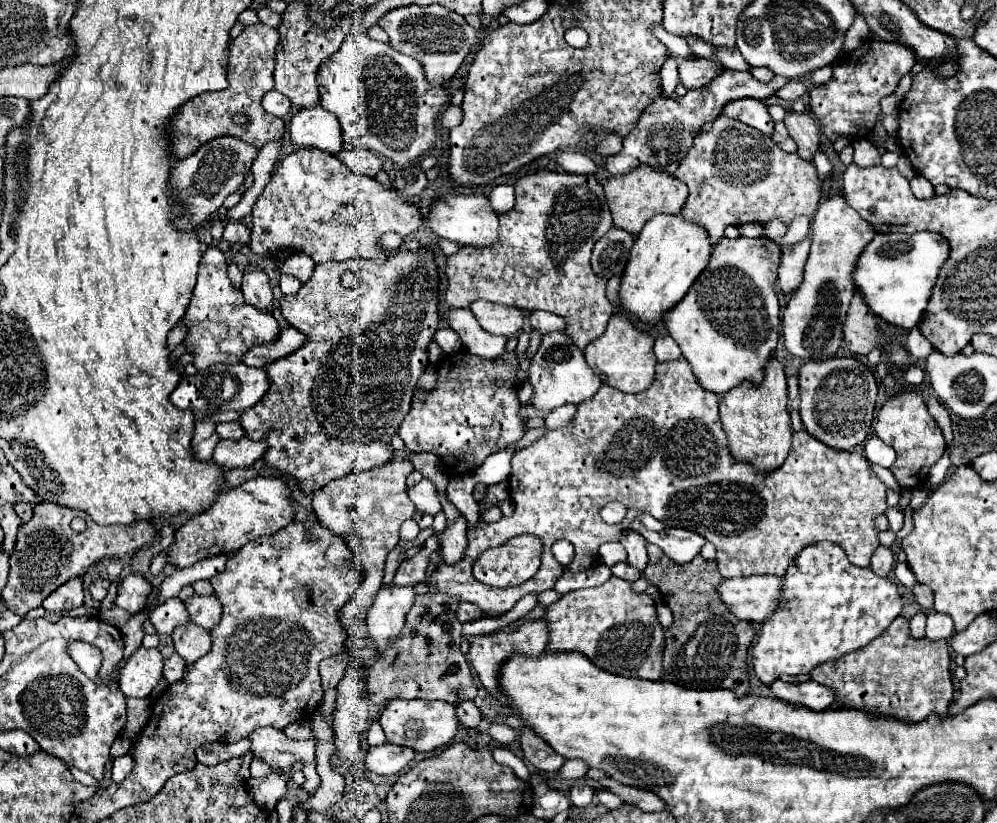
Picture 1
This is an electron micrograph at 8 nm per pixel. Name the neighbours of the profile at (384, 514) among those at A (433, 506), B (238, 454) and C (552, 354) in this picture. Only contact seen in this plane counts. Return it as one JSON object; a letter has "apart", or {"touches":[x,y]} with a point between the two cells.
{"A":{"touches":[411,499]},"B":"apart","C":"apart"}

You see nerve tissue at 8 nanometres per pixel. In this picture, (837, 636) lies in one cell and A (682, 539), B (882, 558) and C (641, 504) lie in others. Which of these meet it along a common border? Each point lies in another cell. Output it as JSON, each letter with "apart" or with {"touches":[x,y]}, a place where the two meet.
{"A":"apart","B":{"touches":[878,574]},"C":{"touches":[831,542]}}

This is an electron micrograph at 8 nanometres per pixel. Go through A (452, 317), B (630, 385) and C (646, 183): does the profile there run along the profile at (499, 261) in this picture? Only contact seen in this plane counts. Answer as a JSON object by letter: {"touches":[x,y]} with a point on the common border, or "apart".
{"A":{"touches":[459,307]},"B":{"touches":[602,332]},"C":{"touches":[607,203]}}

